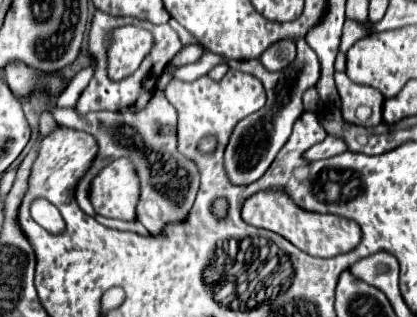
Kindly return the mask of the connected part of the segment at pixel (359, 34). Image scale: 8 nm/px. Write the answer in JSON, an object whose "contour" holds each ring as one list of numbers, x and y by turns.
{"contour":[[346,19,346,23,344,23,344,35,342,35,342,43,340,43,340,51,346,53,358,39,362,39,362,37,366,37,366,35,368,35,368,33,366,33,364,27,360,27,358,23]]}

